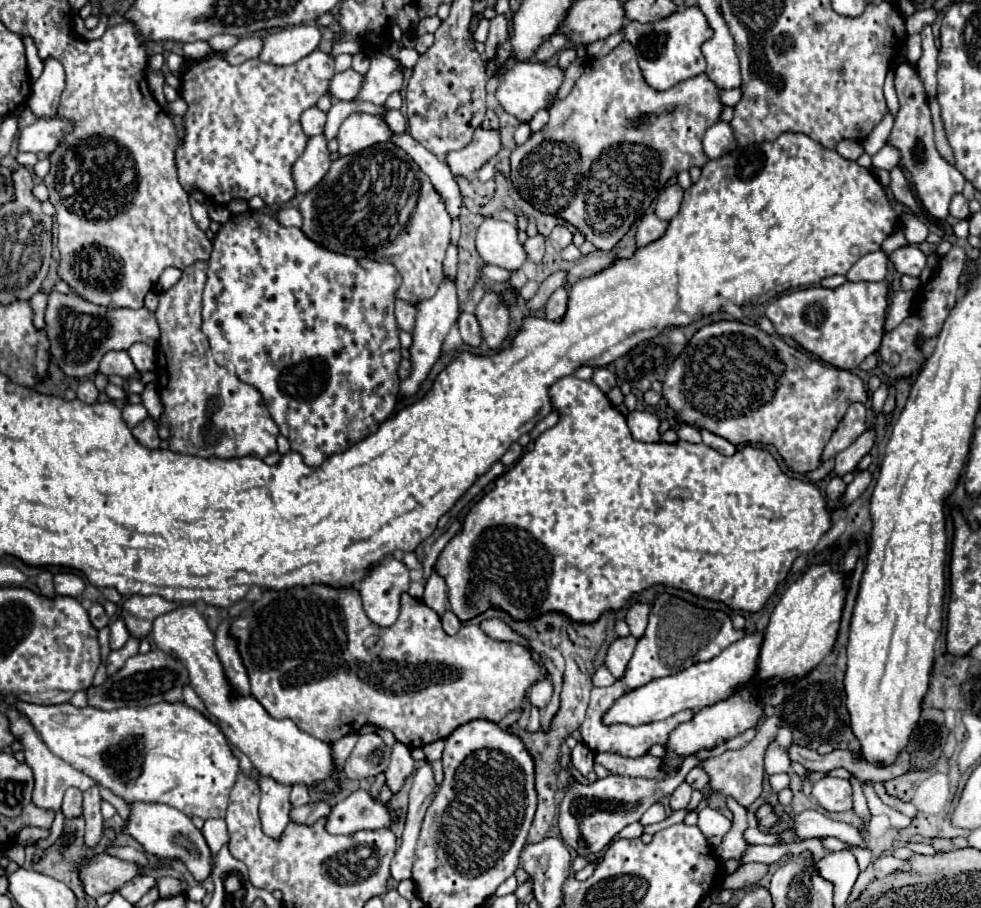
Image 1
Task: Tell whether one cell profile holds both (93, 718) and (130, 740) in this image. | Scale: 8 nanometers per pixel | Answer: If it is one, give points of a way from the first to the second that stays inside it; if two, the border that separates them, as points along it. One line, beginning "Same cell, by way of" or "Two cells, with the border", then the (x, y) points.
Same cell, by way of (109, 738)

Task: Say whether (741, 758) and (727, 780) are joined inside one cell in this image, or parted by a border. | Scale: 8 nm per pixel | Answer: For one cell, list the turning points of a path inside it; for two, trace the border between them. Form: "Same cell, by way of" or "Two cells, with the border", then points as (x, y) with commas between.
Same cell, by way of (734, 769)

